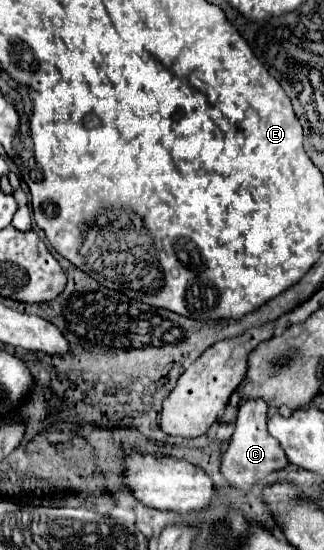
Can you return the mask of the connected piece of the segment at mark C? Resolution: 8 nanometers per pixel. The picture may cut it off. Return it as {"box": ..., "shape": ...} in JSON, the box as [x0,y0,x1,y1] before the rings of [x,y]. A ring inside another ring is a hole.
{"box":[221,398,289,492],"shape":[[[263,398],[243,400],[243,404],[239,406],[237,422],[235,422],[235,432],[231,436],[229,448],[223,454],[221,474],[243,492],[247,492],[249,486],[255,484],[257,480],[275,476],[289,464],[285,458],[285,452],[281,450],[281,446],[277,446],[277,440],[267,434],[267,410],[269,408]]]}

